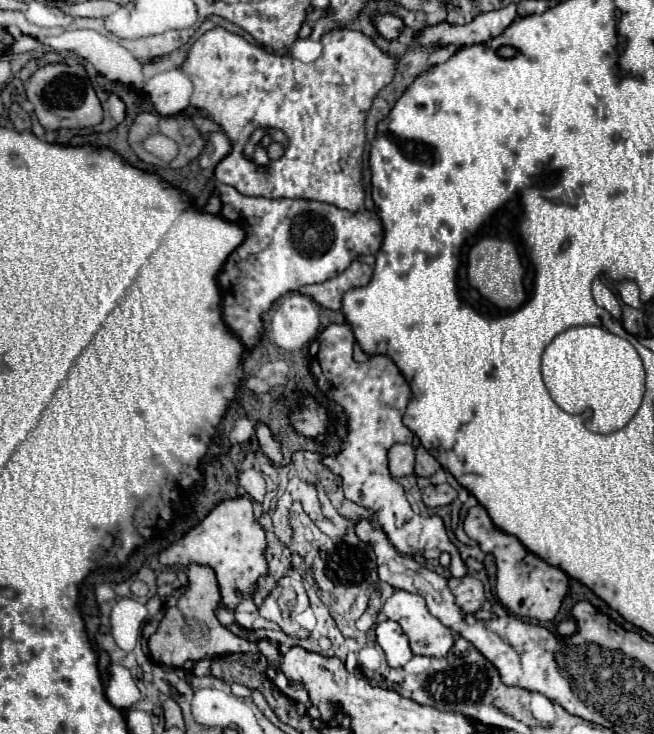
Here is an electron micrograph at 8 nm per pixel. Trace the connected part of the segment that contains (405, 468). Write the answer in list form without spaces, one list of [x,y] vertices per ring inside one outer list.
[[[393,444],[387,454],[389,460],[389,472],[391,476],[399,478],[405,474],[413,472],[413,462],[415,462],[415,450],[409,444]]]

